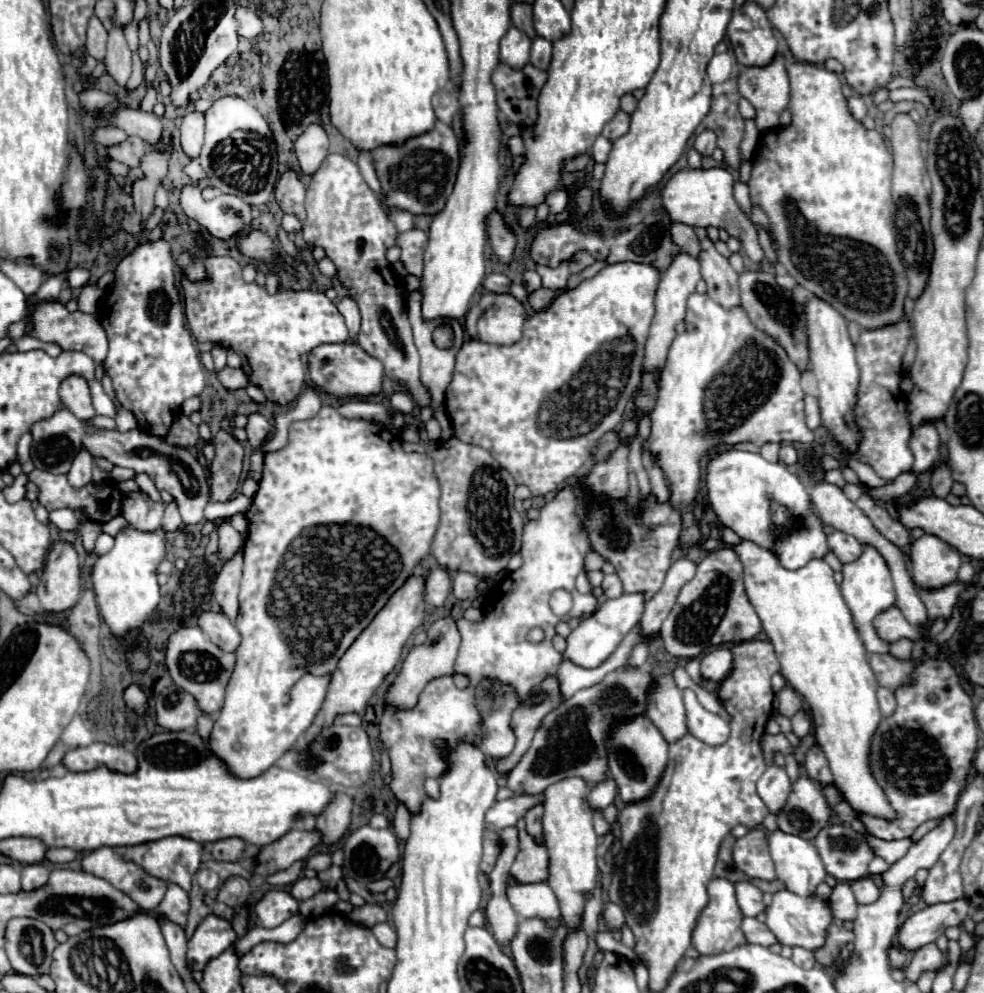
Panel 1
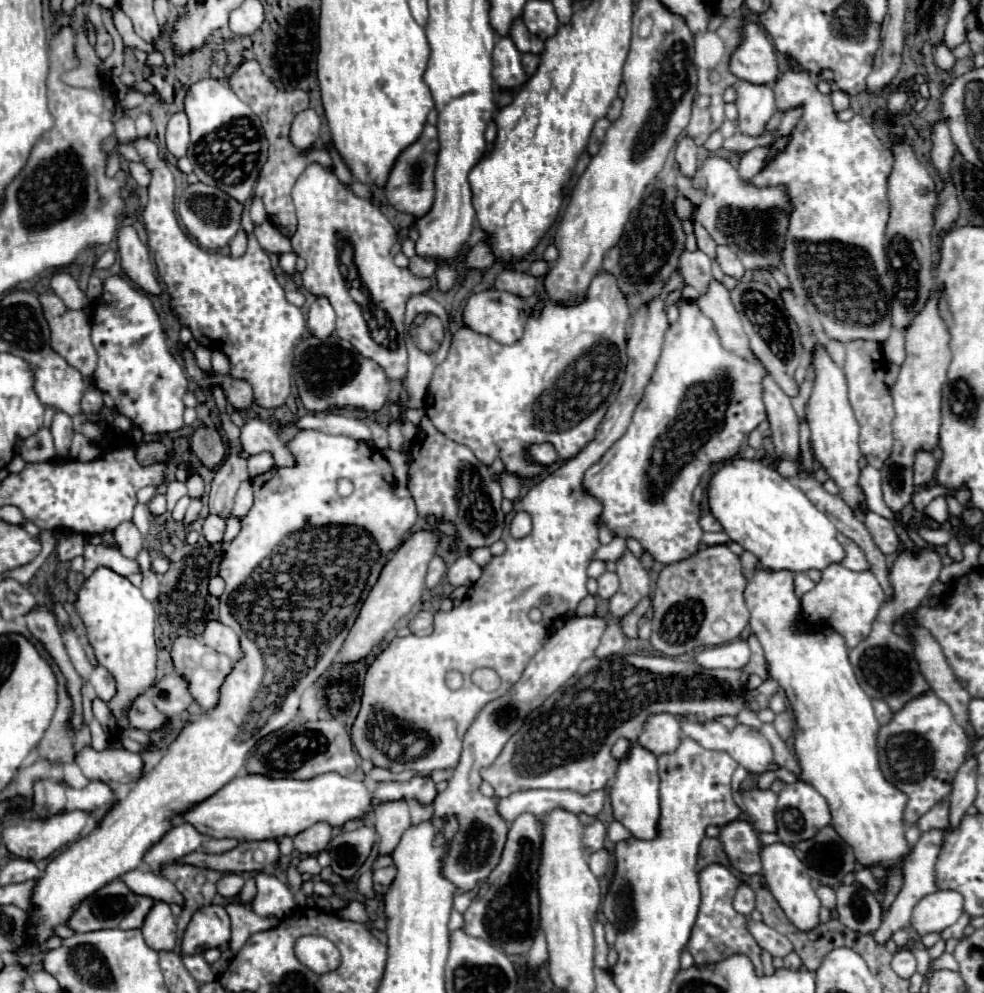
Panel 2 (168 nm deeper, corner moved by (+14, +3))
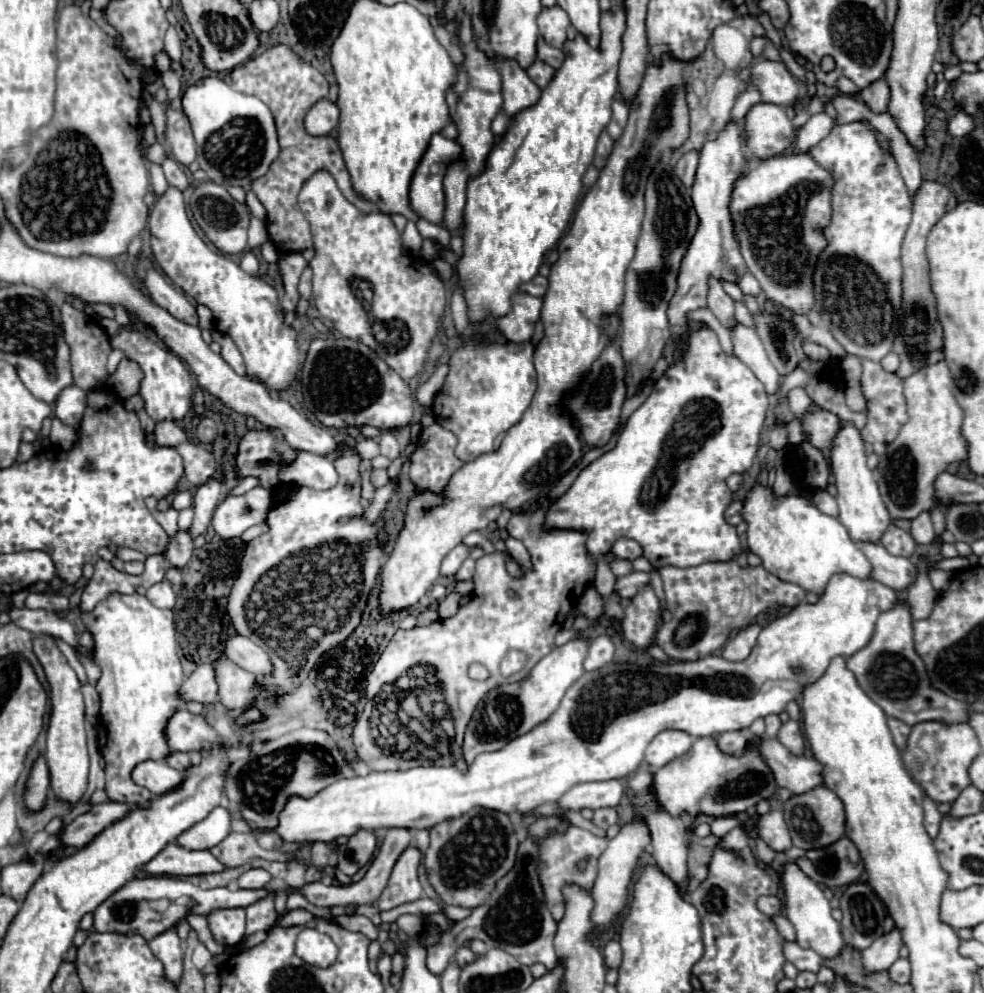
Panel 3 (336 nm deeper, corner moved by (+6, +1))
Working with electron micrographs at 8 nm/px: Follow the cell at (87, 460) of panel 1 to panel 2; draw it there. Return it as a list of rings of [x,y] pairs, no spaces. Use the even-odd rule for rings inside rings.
[[[58,412],[50,430],[52,430],[52,436],[54,436],[58,458],[66,458],[70,454],[70,442],[72,442],[72,436],[74,436],[70,416],[64,414],[64,412]]]

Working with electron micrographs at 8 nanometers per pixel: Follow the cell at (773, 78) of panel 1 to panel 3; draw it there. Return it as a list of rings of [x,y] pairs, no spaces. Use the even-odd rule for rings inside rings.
[[[756,104],[746,114],[748,148],[758,160],[784,154],[796,138],[796,128],[782,106]]]

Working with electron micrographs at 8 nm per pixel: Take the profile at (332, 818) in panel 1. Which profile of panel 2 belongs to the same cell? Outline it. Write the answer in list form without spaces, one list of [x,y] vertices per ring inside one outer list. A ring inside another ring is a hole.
[[[316,822],[312,828],[306,828],[304,832],[294,836],[294,848],[302,854],[316,856],[320,854],[332,838],[332,826],[328,822]]]

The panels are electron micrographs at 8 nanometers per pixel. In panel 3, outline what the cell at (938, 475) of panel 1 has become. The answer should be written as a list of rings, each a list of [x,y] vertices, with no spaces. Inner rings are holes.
[[[928,512],[920,514],[918,518],[912,520],[910,534],[916,540],[916,544],[930,544],[934,540],[934,528],[932,528],[932,520],[930,520]]]

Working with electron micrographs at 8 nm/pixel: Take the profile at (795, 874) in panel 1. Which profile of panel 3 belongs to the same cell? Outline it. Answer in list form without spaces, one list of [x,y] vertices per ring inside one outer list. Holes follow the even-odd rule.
[[[786,864],[782,872],[782,888],[784,888],[784,912],[796,928],[796,942],[802,948],[814,950],[820,958],[830,960],[838,956],[840,950],[844,948],[840,924],[832,918],[830,900],[824,896],[818,884],[812,878],[808,878],[796,864]]]

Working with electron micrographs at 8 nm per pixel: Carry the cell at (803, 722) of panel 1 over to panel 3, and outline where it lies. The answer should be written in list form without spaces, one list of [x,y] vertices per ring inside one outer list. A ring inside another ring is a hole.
[[[788,720],[782,724],[778,732],[778,740],[792,752],[792,754],[802,754],[804,752],[804,736],[800,730],[800,724],[796,720]]]

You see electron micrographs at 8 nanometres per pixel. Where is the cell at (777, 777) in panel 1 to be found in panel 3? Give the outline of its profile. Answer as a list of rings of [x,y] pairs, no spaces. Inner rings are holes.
[[[774,808],[766,816],[762,816],[758,820],[758,824],[760,824],[760,836],[762,836],[762,840],[774,852],[786,852],[786,850],[792,848],[790,834],[788,834],[788,828],[786,828],[786,822],[784,822],[784,816],[782,816],[780,808]]]

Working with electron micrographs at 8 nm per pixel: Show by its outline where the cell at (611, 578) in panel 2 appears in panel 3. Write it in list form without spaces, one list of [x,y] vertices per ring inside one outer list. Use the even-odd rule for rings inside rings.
[[[632,572],[632,574],[622,576],[622,578],[616,580],[616,592],[622,598],[634,598],[638,594],[638,590],[642,590],[648,584],[650,584],[650,574],[646,574],[646,572]]]

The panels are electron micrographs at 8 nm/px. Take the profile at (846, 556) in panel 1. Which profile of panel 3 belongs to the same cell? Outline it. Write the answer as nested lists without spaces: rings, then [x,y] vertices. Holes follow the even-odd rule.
[[[866,542],[866,544],[860,544],[860,550],[866,554],[870,564],[874,566],[872,578],[878,580],[880,584],[884,584],[896,592],[904,592],[914,584],[918,568],[910,558],[892,556],[882,544]]]

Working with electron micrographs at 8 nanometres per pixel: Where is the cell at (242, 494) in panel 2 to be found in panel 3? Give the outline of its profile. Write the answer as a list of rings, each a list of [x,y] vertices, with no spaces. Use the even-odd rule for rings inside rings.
[[[256,486],[242,496],[228,496],[216,510],[212,526],[222,538],[242,536],[250,526],[266,520],[266,514],[272,508],[270,490]]]

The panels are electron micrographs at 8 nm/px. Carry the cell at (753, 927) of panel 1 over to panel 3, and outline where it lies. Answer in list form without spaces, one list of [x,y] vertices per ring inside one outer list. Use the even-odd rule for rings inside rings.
[[[784,942],[786,960],[792,962],[800,972],[818,972],[822,968],[822,958],[814,954],[814,950],[804,950],[796,942]]]

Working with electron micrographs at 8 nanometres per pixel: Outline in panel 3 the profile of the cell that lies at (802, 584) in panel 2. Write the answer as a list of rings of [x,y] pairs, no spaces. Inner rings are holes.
[[[734,560],[704,562],[692,568],[664,566],[658,570],[658,574],[664,582],[666,606],[672,612],[672,620],[660,624],[656,644],[678,662],[698,660],[718,652],[728,642],[732,630],[748,626],[754,616],[766,608],[794,608],[806,602],[806,590],[798,584],[782,582],[762,566],[740,568]]]

